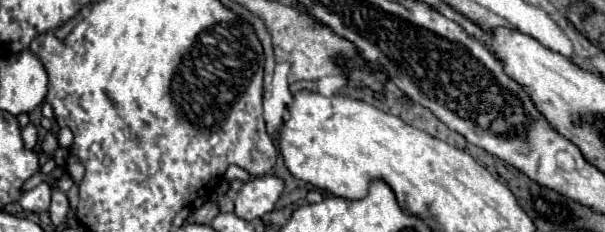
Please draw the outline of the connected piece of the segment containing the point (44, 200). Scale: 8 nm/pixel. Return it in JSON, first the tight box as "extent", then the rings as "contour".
{"extent":[20,183,52,213],"contour":[[[40,183],[38,187],[34,187],[32,191],[28,191],[28,193],[22,195],[20,205],[22,205],[22,209],[26,209],[26,211],[46,213],[48,207],[50,207],[50,197],[52,197],[50,185],[48,183]]]}

